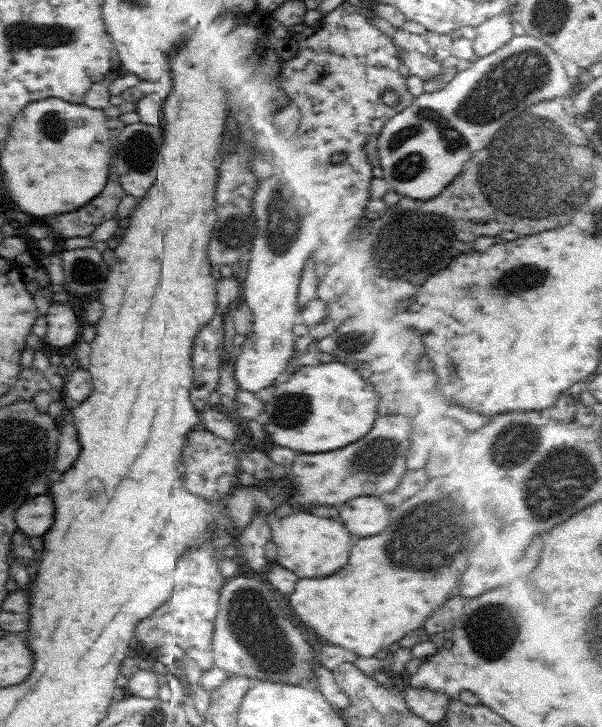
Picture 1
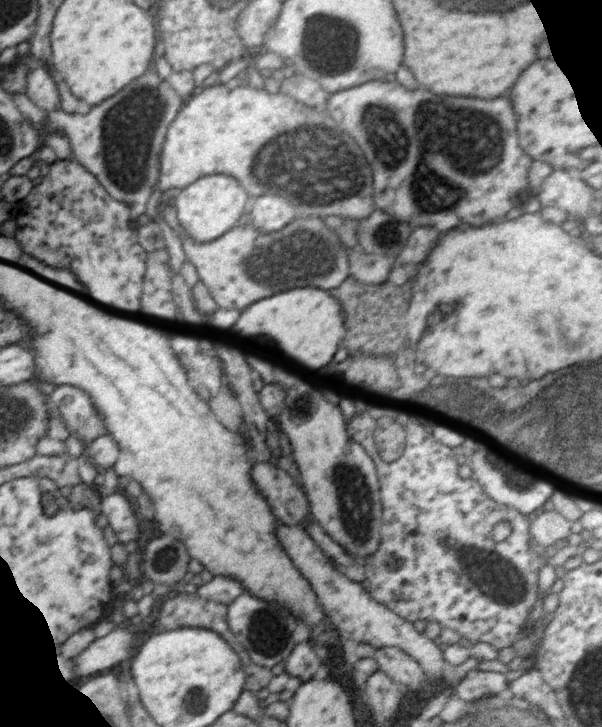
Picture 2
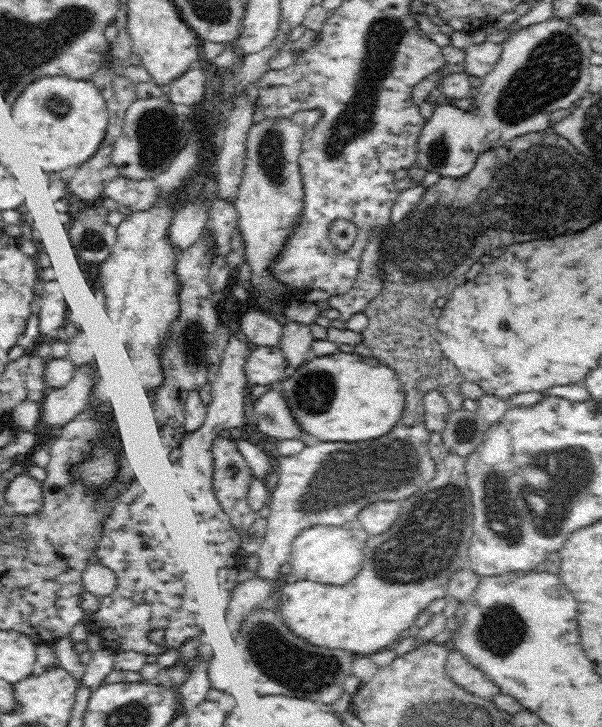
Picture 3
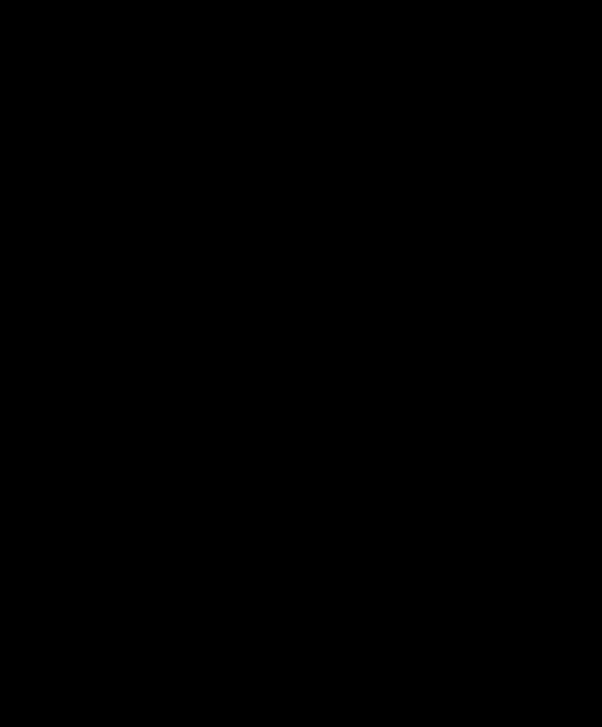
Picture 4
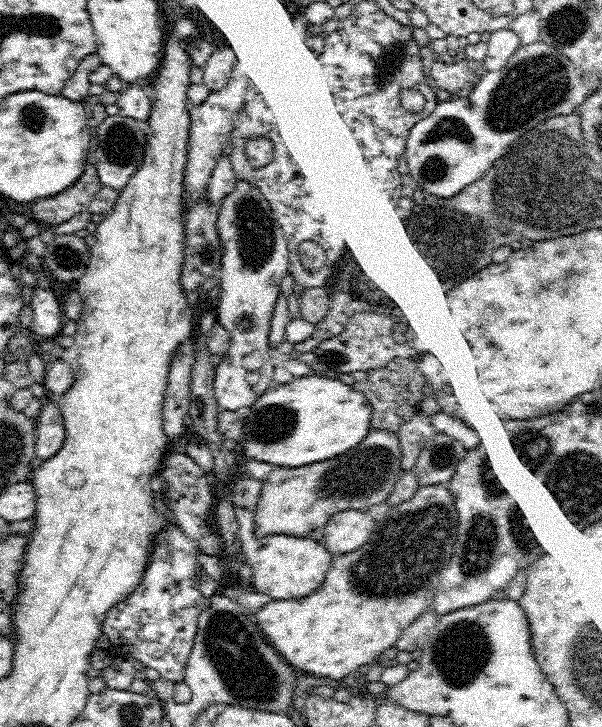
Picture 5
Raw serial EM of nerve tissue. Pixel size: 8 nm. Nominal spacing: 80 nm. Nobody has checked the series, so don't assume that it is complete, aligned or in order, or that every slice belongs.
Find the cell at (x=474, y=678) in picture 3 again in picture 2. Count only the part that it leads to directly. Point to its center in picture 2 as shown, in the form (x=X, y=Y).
(x=258, y=14)

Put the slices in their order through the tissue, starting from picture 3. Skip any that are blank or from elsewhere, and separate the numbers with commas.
3, 2, 5, 1

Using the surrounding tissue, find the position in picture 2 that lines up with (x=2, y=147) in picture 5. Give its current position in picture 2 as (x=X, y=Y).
(x=156, y=691)

